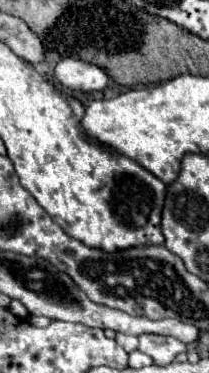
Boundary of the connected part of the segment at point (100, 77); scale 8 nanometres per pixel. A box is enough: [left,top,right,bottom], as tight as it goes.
[55,57,109,93]

